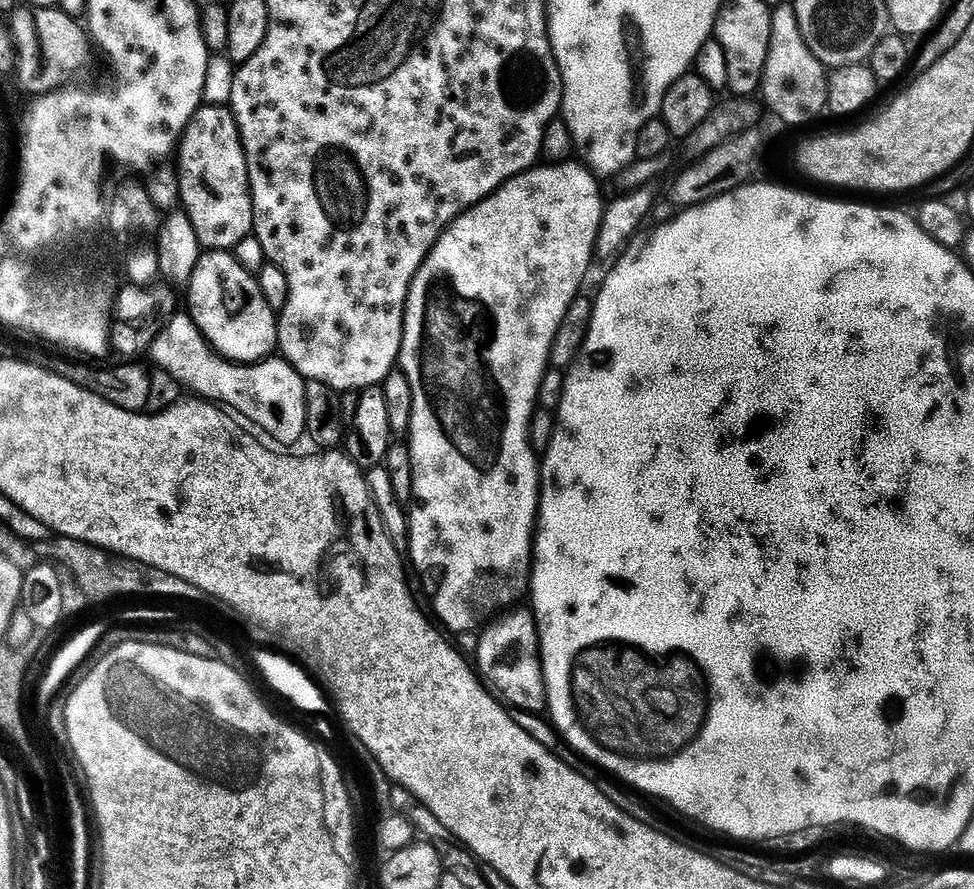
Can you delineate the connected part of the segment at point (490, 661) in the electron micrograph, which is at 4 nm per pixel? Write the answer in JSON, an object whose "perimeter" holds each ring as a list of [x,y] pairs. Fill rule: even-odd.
{"perimeter":[[[531,611],[515,612],[493,619],[479,633],[480,645],[474,660],[478,665],[479,675],[513,709],[543,713],[548,707],[548,691],[544,685],[544,662],[540,658],[540,629],[537,628],[535,615]],[[512,614],[513,616],[508,616]]]}

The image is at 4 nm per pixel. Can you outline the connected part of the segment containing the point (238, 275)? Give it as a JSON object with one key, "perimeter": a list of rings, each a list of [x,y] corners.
{"perimeter":[[[205,251],[187,286],[186,295],[187,315],[225,360],[255,364],[277,351],[278,314],[270,310],[270,302],[262,298],[259,279],[245,270],[231,251]]]}

